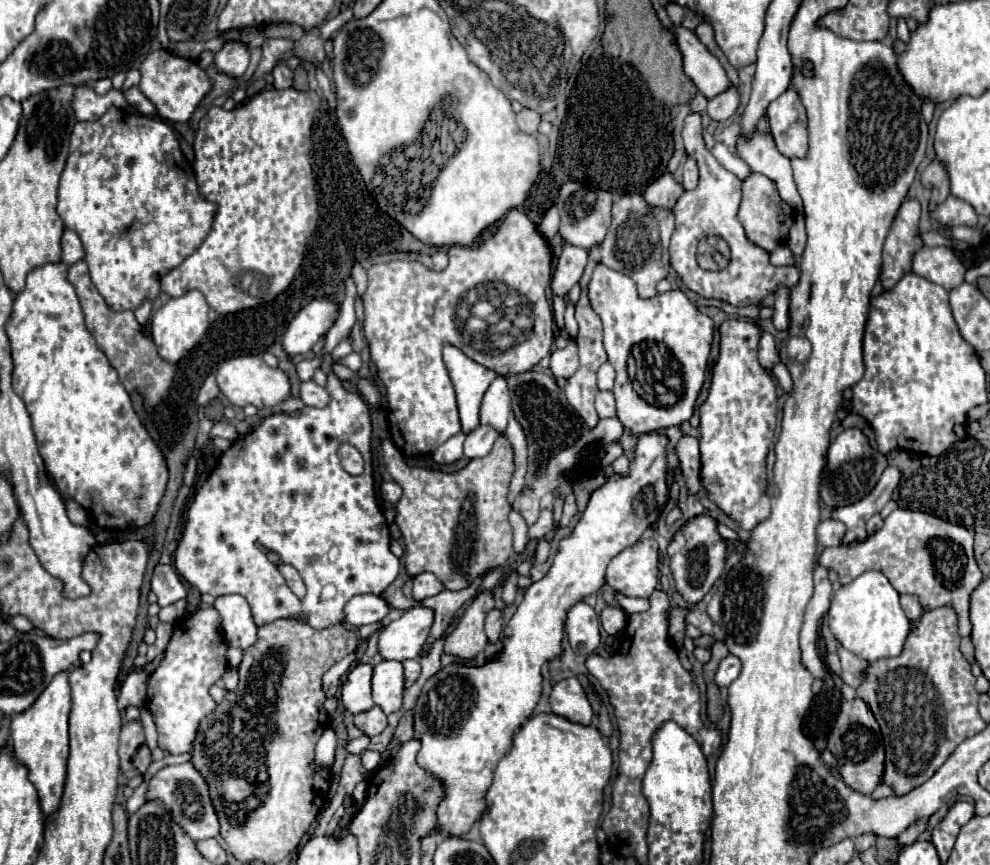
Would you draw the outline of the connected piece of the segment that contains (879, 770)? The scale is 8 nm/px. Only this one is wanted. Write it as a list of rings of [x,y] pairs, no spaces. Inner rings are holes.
[[[854,698],[842,704],[836,724],[828,736],[828,750],[836,756],[840,776],[846,782],[846,786],[850,786],[852,790],[868,796],[882,782],[884,776],[882,734],[872,710],[868,710],[868,704],[862,698]]]

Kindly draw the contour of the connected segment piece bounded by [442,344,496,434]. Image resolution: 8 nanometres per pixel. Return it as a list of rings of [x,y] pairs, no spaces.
[[[446,344],[442,350],[444,364],[448,368],[450,380],[456,390],[458,410],[460,410],[460,422],[462,430],[468,434],[478,426],[478,410],[484,392],[496,378],[496,372],[480,366],[472,358],[468,358],[460,348]]]

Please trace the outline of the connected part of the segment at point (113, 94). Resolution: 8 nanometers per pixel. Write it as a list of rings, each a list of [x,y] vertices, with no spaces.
[[[80,86],[80,88],[76,88],[76,96],[74,96],[72,106],[74,106],[78,120],[96,120],[110,106],[126,108],[126,100],[124,100],[122,92],[114,90],[114,88],[108,90],[104,96],[100,96],[90,86]]]

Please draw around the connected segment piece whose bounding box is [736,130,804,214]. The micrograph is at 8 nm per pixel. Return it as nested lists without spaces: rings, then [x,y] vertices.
[[[756,130],[756,134],[752,134],[752,138],[748,138],[748,142],[740,142],[740,138],[736,140],[736,152],[738,156],[758,174],[768,176],[770,180],[774,180],[778,184],[778,192],[780,196],[796,210],[796,212],[804,212],[804,206],[800,202],[800,194],[796,190],[794,178],[792,178],[792,168],[790,168],[790,160],[784,158],[778,150],[776,144],[772,140],[770,134],[764,134],[760,130]]]

